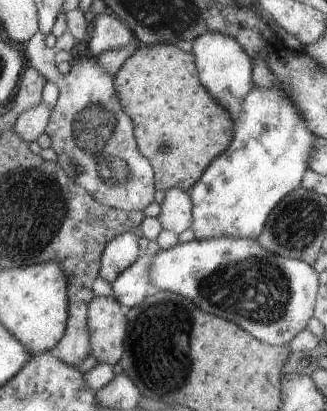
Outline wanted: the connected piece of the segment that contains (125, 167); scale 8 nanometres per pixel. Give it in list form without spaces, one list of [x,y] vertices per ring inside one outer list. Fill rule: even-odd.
[[[39,31],[22,47],[28,67],[35,69],[44,75],[47,81],[52,81],[58,86],[59,98],[52,107],[51,116],[45,132],[52,140],[51,148],[57,155],[60,167],[68,173],[72,181],[76,181],[80,187],[100,203],[108,207],[128,212],[143,211],[154,201],[155,173],[150,161],[140,153],[134,137],[134,122],[122,111],[120,99],[116,95],[114,87],[114,75],[108,73],[104,67],[98,65],[97,58],[80,58],[72,62],[72,68],[68,73],[60,73],[58,70],[54,48],[48,47],[43,42],[44,36]]]

